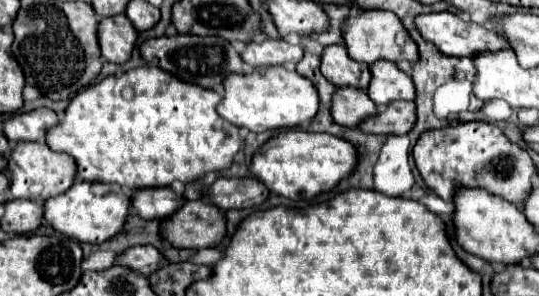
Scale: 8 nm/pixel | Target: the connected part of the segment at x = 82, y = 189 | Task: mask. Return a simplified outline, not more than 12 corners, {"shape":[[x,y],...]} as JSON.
{"shape":[[77,181],[43,203],[43,219],[81,243],[117,235],[129,197]]}

